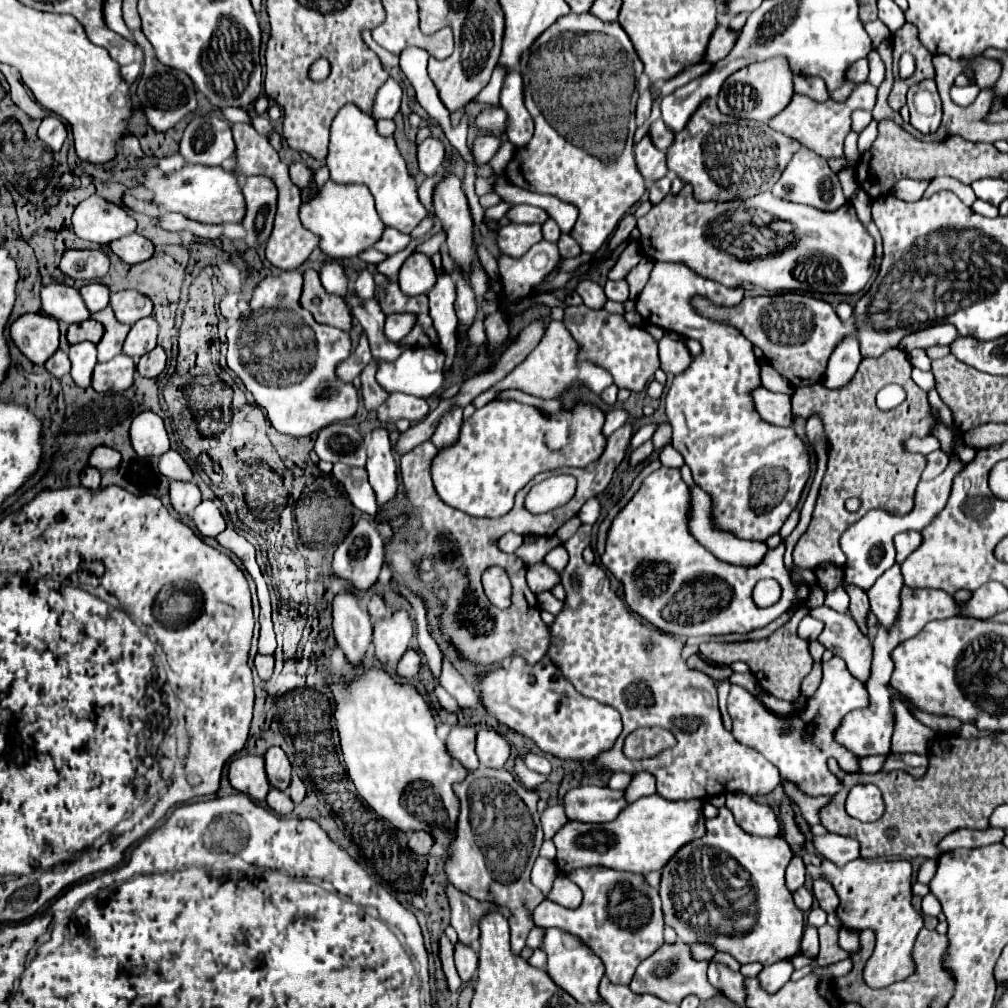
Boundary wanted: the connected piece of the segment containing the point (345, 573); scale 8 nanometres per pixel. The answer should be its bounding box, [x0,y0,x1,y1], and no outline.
[332,518,384,592]

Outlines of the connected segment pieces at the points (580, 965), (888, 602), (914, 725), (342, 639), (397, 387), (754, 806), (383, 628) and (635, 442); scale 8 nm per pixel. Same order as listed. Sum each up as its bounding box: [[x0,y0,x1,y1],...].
[[540,928,604,1006],[866,564,904,630],[892,700,934,754],[334,594,372,668],[376,348,444,398],[726,792,780,836],[374,612,414,662],[630,424,654,450]]

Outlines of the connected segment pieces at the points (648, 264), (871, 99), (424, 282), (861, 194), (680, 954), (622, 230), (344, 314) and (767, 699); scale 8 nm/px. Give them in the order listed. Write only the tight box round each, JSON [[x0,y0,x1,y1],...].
[[626,256,654,300],[768,82,876,160],[398,252,436,296],[850,188,872,226],[630,942,718,1004],[610,214,636,250],[300,270,352,332],[758,692,794,714]]

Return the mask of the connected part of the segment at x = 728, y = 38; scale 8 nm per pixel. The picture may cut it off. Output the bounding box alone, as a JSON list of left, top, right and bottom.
[702,26,736,64]

